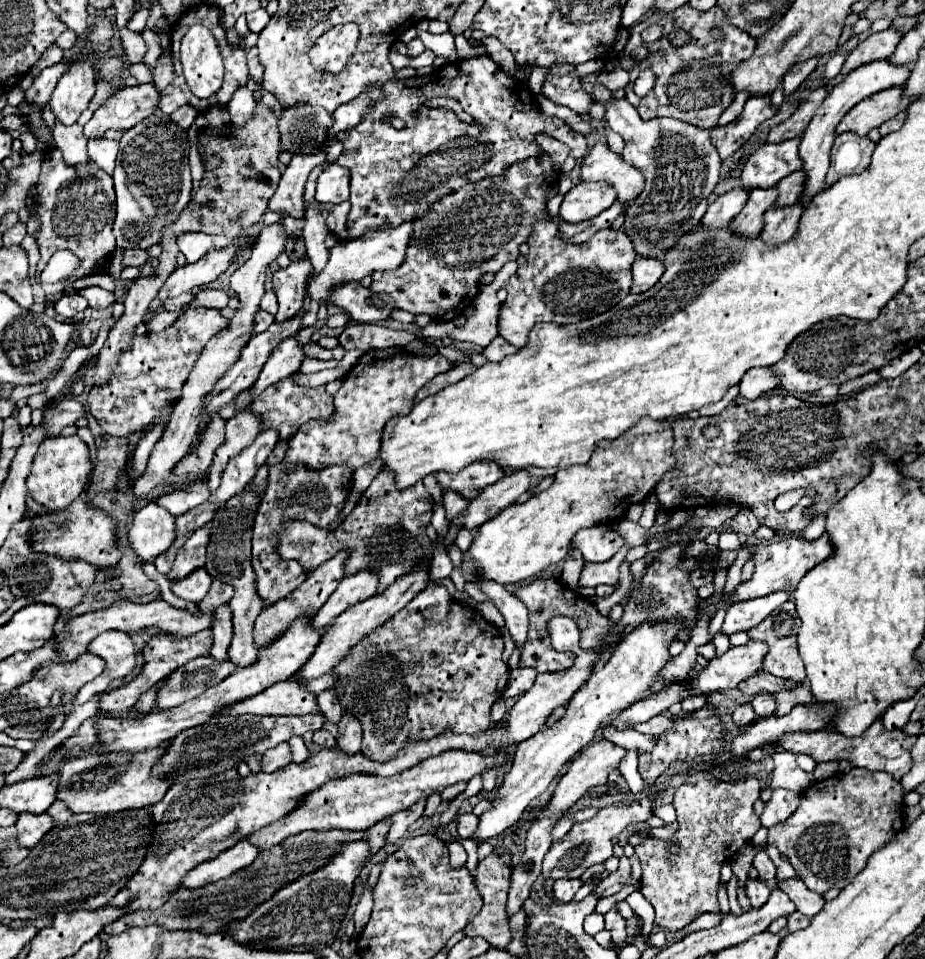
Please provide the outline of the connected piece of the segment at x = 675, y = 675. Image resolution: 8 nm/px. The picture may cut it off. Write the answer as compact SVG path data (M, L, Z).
M689 640L685 650L679 656L671 658L669 666L665 666L665 670L661 670L659 680L669 684L669 682L679 682L681 678L687 678L695 666L695 658L697 658L697 644L693 640Z

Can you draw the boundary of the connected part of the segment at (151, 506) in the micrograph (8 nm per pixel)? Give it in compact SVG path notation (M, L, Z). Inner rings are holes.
M147 502L143 508L135 510L127 538L139 558L153 560L175 540L175 516L157 502Z

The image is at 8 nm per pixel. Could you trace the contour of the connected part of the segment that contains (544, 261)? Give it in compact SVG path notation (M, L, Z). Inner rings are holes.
M541 220L533 226L527 244L529 244L529 254L517 260L519 270L505 284L507 300L501 304L499 310L499 336L517 348L525 346L527 334L537 322L555 322L555 324L579 322L613 308L629 294L631 264L637 258L637 254L633 254L633 244L625 236L625 232L617 232L611 228L601 230L589 242L571 246L557 236L557 224L553 224L551 220Z

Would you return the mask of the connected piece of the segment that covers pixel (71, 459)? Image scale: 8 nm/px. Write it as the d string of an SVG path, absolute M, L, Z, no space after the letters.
M77 436L47 438L45 442L41 442L37 458L27 478L29 494L37 504L43 504L49 510L65 510L73 500L77 500L83 494L91 468L93 464L91 464L89 446L81 438Z

